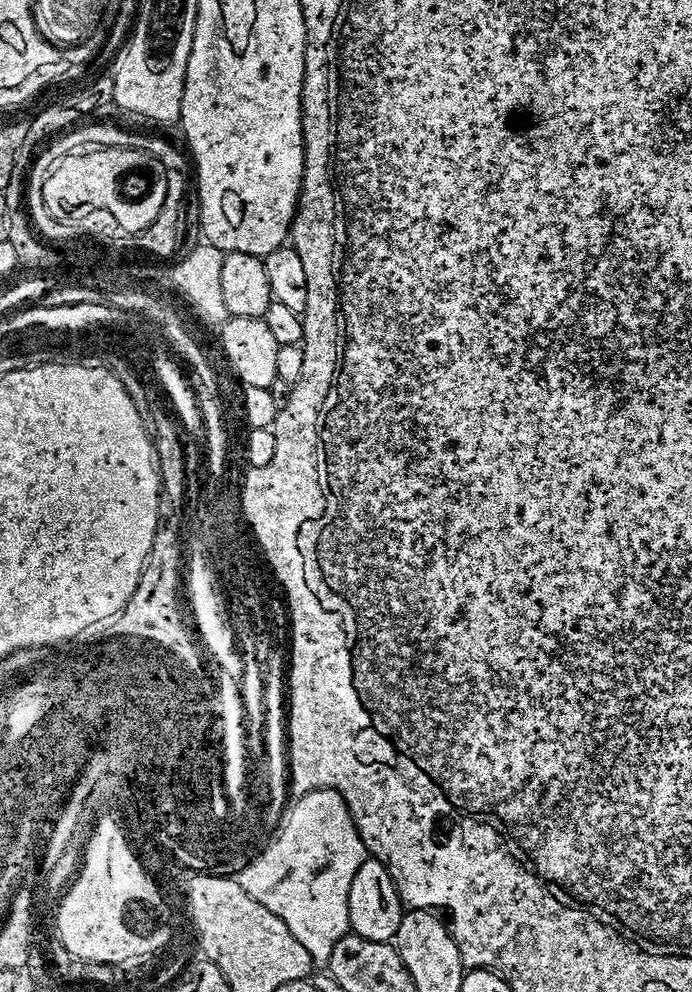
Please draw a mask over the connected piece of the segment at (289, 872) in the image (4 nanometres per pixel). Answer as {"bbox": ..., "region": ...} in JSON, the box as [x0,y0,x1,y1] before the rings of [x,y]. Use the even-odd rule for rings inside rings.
{"bbox":[238,788,366,966],"region":[[[319,788],[293,799],[287,805],[274,835],[238,873],[238,879],[242,890],[246,890],[250,898],[262,902],[266,910],[278,914],[278,918],[286,922],[290,934],[294,934],[294,938],[298,938],[298,942],[306,946],[313,965],[324,966],[327,965],[337,942],[349,935],[350,882],[354,882],[354,874],[358,874],[358,866],[362,866],[364,859],[366,859],[366,849],[352,815],[348,812],[347,802],[337,794],[336,789]]]}

